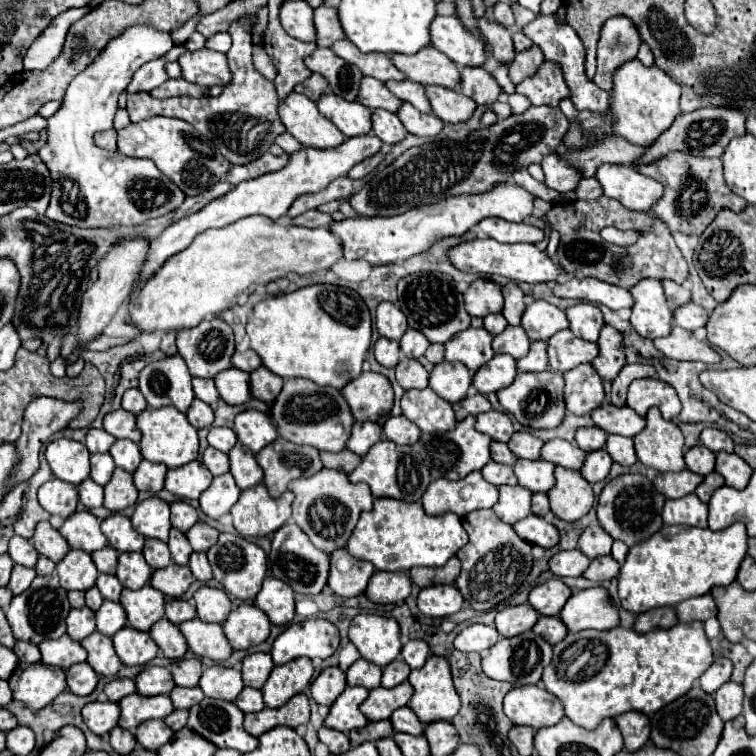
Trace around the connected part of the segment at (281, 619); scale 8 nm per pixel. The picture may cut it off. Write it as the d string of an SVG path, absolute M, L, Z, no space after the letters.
M268 576L262 584L260 594L254 600L254 606L260 608L272 624L288 624L294 618L294 592L286 582Z

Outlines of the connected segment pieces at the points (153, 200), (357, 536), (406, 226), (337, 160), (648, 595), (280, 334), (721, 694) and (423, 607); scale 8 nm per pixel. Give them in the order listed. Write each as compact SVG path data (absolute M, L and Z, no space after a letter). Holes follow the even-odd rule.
M136 24L124 30L124 34L118 34L116 38L110 38L106 48L96 56L96 60L82 70L68 86L62 106L56 110L54 116L48 118L48 138L46 144L36 152L42 162L48 166L52 176L52 200L46 210L46 216L64 224L72 224L78 228L108 228L108 226L138 226L150 218L164 216L172 210L176 210L184 202L182 190L156 168L156 164L147 158L126 157L119 152L102 150L94 144L94 132L113 128L113 120L118 109L118 97L120 92L126 90L126 86L132 80L132 74L146 62L162 58L172 48L172 36L156 30L154 26ZM138 182L138 194L128 194L128 188L134 188Z
M374 498L374 508L360 514L346 548L354 558L372 562L376 570L396 572L414 566L444 566L466 542L468 534L462 528L462 520L452 512L430 516L420 502Z
M498 184L490 192L484 194L462 194L452 196L428 206L418 206L416 210L408 210L400 216L392 218L346 218L340 222L332 222L328 228L336 238L340 238L344 246L346 260L366 260L370 266L404 262L406 258L424 252L434 240L444 236L462 236L470 226L478 224L482 218L504 218L510 222L522 222L528 214L532 214L534 196L516 184Z
M364 134L364 136L356 136L356 138L346 138L340 146L336 148L328 148L328 150L320 150L320 148L302 148L298 152L290 154L288 164L282 170L276 172L268 172L262 174L260 178L254 180L246 180L240 182L238 186L234 186L228 194L214 198L212 202L208 202L202 210L180 218L178 222L174 222L172 226L168 226L156 240L152 240L150 252L148 252L148 260L144 264L144 278L150 278L172 254L188 248L192 244L192 240L210 228L224 228L244 216L252 216L252 214L260 214L272 220L278 220L280 216L284 216L290 208L290 204L308 192L318 192L324 190L328 186L328 182L336 180L338 176L346 176L348 170L362 162L364 158L376 154L382 148L380 138L376 138L374 134Z
M736 522L724 530L710 530L710 528L690 528L690 526L662 526L652 538L640 542L640 546L632 546L628 552L626 562L620 568L618 576L618 596L622 608L634 614L648 612L658 606L676 606L682 600L708 594L712 586L728 586L736 580L738 566L746 556L746 526Z
M314 284L290 294L266 298L258 302L248 320L246 332L250 336L250 348L262 358L262 364L282 378L308 378L318 386L344 388L350 380L362 374L362 362L370 348L372 334L370 312L356 292L348 292L330 284Z
M726 682L720 690L714 692L714 700L716 700L716 708L720 718L726 720L734 720L736 716L742 714L742 700L744 700L744 692L742 686L736 682Z
M428 586L418 594L418 608L432 618L456 614L464 606L464 598L456 586Z

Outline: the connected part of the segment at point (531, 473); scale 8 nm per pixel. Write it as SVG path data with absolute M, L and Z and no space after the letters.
M518 460L514 474L518 484L532 492L548 492L554 486L554 464L546 460Z

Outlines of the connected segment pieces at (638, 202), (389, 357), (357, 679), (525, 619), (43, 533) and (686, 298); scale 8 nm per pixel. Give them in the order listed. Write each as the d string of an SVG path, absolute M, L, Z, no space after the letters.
M600 164L596 178L608 198L620 200L628 210L648 212L662 196L662 186L654 178L636 172L632 166Z
M378 338L374 344L374 358L386 366L386 368L394 368L400 362L400 346L396 340L388 340L388 338Z
M360 658L346 670L346 676L348 676L350 686L364 686L364 688L372 690L372 688L380 686L382 670L376 664L366 662L364 658Z
M530 604L520 606L508 606L502 612L496 614L496 630L506 636L518 636L522 632L528 632L538 620L538 612Z
M40 522L36 526L36 534L32 536L32 544L38 550L38 554L50 558L52 562L60 562L66 552L70 550L68 542L60 536L58 530L50 526L50 522Z
M664 280L662 282L662 288L664 288L664 294L666 294L666 300L672 308L676 306L682 306L686 302L690 302L690 290L686 286L680 286L672 280Z

